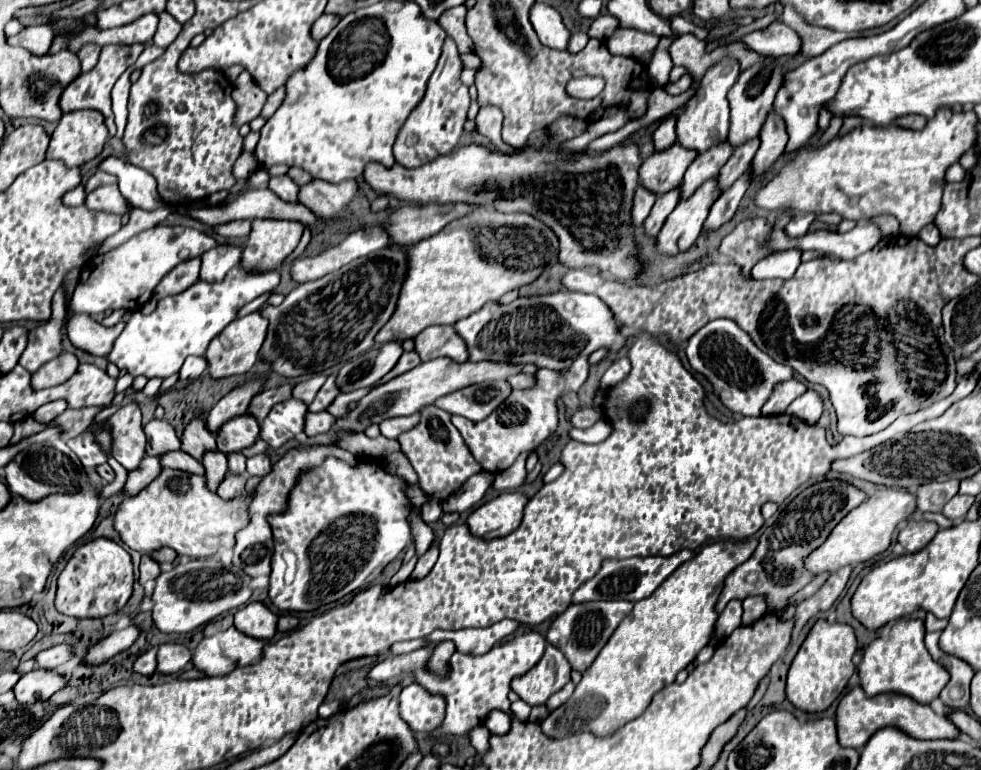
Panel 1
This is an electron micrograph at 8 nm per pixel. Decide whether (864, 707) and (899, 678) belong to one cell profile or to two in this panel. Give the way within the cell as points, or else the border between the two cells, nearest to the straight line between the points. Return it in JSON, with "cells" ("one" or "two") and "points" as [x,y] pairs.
{"cells":"two","points":[[859,687],[862,688],[867,697],[874,697],[885,693],[904,694],[904,696],[917,700],[920,704],[931,706],[937,714],[949,716]]}

